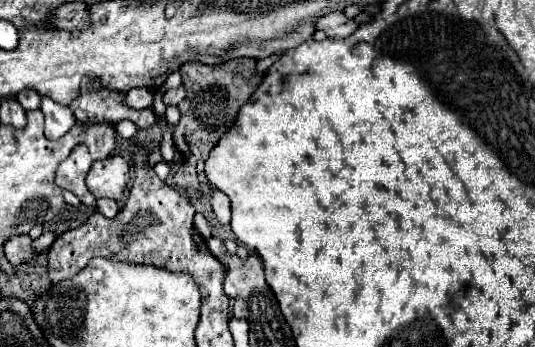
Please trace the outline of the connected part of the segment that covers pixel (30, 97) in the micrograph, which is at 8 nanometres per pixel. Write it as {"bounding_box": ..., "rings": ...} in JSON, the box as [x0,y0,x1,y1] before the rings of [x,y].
{"bounding_box":[16,89,40,111],"rings":[[[26,89],[26,91],[20,91],[18,95],[16,95],[16,99],[18,99],[18,103],[26,109],[26,111],[30,111],[30,109],[40,109],[40,95],[36,93],[36,91],[32,91],[32,89]]]}

